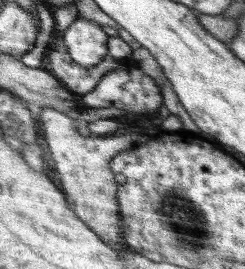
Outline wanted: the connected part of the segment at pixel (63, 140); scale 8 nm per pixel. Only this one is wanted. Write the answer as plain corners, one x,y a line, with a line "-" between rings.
45,107
39,117
45,131
48,147
55,161
55,169
59,173
61,188
72,201
72,206
77,214
91,227
98,232
115,248
118,253
133,253
132,248
125,240
125,230
122,227
121,210
117,200
119,193
118,183
114,179
114,172
111,170
111,162
123,151
136,145
140,140
138,134
102,135
98,137
82,137
78,132
78,125
72,116
63,114
62,111
55,111

